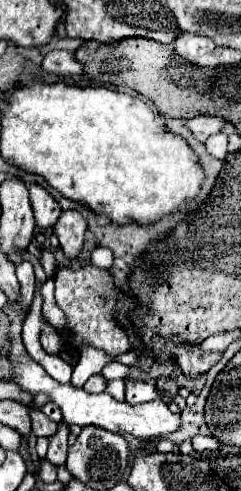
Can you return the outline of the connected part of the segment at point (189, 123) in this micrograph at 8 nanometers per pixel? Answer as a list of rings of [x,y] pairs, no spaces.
[[[197,116],[197,118],[191,118],[191,120],[183,120],[183,124],[193,132],[193,136],[199,142],[205,142],[211,134],[221,132],[225,122],[221,118],[213,118],[213,116]]]

